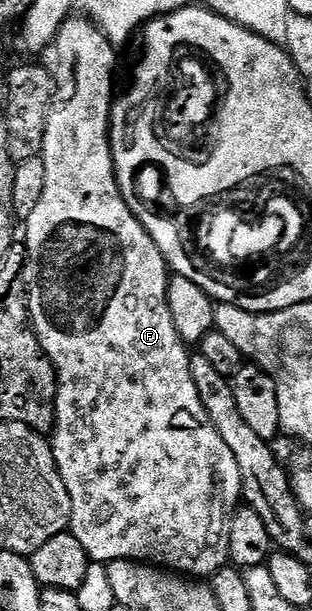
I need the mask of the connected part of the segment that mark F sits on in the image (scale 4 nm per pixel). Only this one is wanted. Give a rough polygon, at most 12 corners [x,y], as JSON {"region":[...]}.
{"region":[[67,19],[24,221],[69,530],[227,566],[243,502]]}

